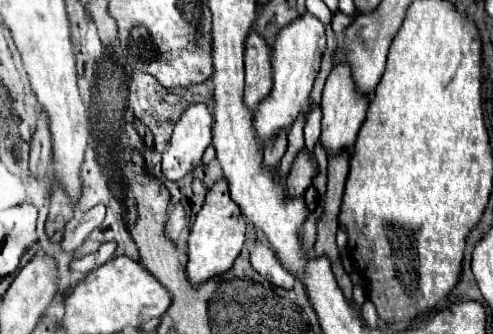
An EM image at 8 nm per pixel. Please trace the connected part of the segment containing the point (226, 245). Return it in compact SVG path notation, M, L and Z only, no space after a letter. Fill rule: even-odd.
M219 180L205 198L203 208L199 210L191 234L189 234L189 250L187 250L187 280L193 288L199 288L201 284L213 280L215 276L225 274L237 256L241 254L245 244L245 218L239 212L237 204L229 196L229 188L225 180Z

